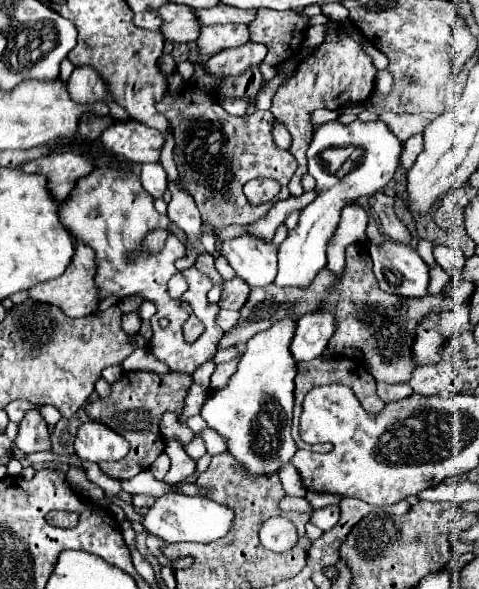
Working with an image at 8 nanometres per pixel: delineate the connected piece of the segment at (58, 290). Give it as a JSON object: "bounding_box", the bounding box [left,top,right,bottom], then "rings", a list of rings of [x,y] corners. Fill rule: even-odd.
{"bounding_box":[30,244,100,318],"rings":[[[80,244],[80,246],[76,246],[74,258],[72,258],[72,264],[68,266],[68,270],[58,278],[46,280],[44,284],[36,284],[36,288],[30,288],[30,298],[38,300],[38,302],[56,304],[70,318],[90,316],[100,306],[100,290],[96,288],[96,282],[94,282],[96,274],[94,272],[96,272],[96,254],[86,244]]]}

